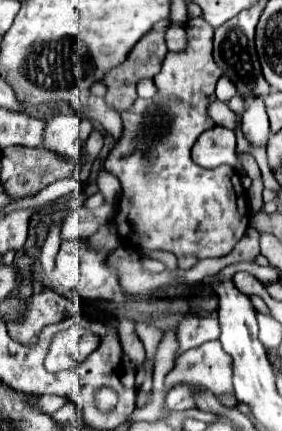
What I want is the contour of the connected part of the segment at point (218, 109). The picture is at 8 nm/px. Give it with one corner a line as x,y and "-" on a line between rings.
213,102
209,106
209,114
215,120
215,124
219,124
219,126
227,126
231,130
237,130
237,126
239,126
237,114
227,104
223,104
223,102

